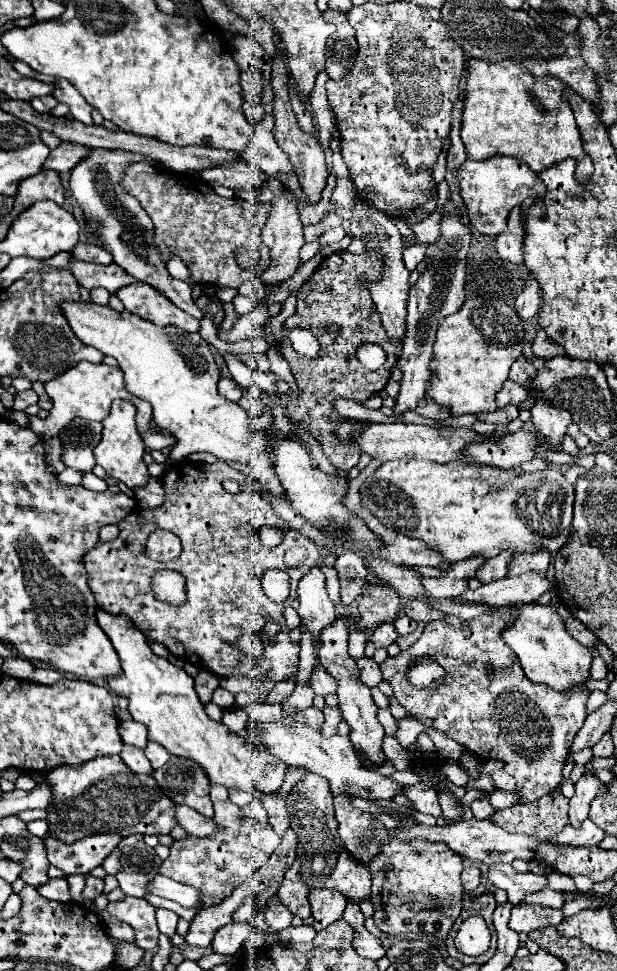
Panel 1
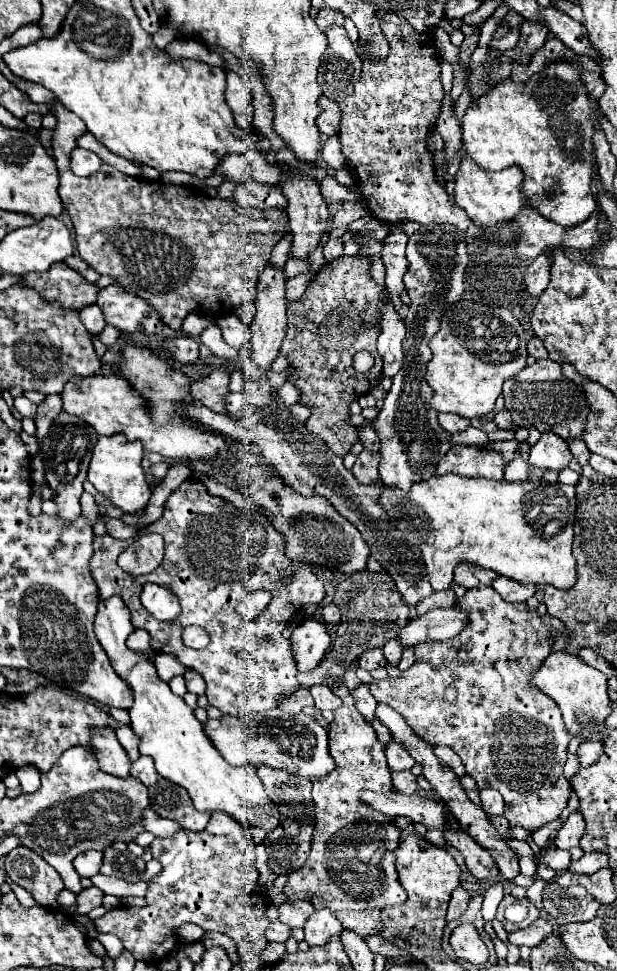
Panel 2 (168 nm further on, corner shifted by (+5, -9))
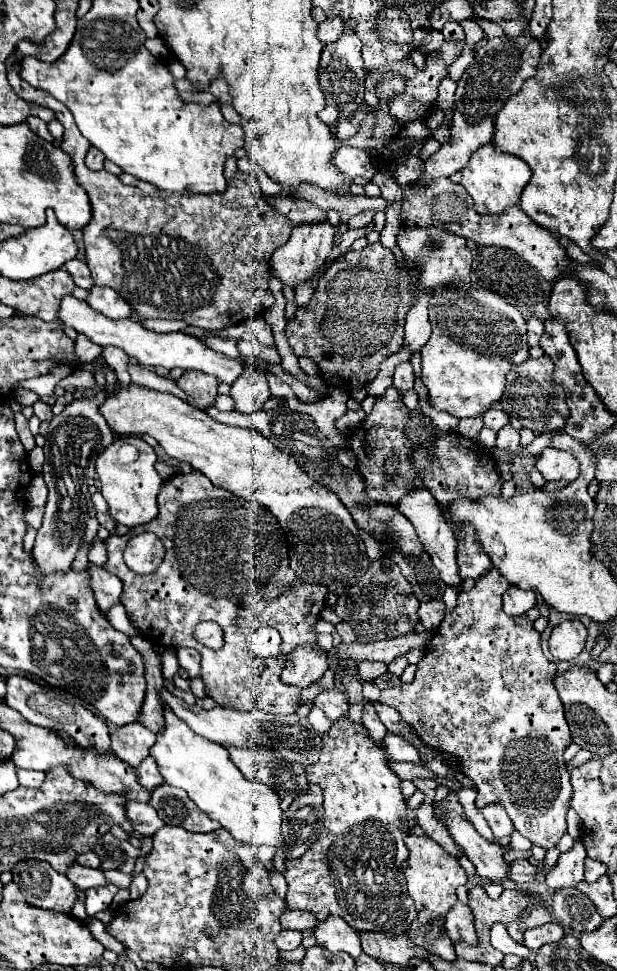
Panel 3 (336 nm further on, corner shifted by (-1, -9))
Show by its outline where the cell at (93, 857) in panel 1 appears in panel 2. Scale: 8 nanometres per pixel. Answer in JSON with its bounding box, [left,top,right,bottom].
[74,851,102,877]

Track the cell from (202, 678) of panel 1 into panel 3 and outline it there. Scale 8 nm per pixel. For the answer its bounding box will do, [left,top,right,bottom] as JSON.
[176,649,200,679]

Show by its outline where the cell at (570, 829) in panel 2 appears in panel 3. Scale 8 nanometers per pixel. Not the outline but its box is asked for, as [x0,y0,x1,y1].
[546,839,586,891]

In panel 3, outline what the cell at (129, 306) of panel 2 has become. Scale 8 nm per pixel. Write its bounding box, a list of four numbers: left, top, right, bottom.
[88,287,132,319]

